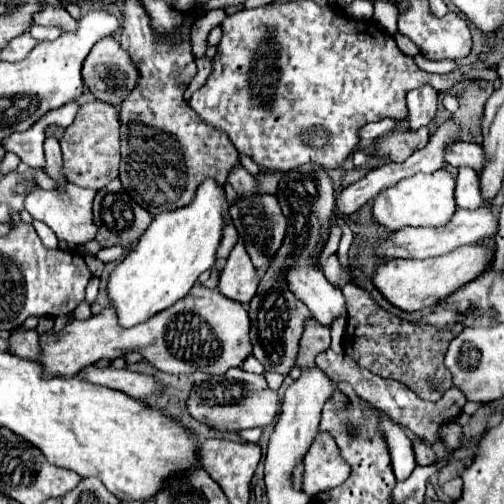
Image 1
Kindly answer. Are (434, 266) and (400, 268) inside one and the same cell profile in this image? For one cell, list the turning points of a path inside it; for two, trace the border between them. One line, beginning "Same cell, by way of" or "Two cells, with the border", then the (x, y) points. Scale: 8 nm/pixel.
Same cell, by way of (417, 273)

